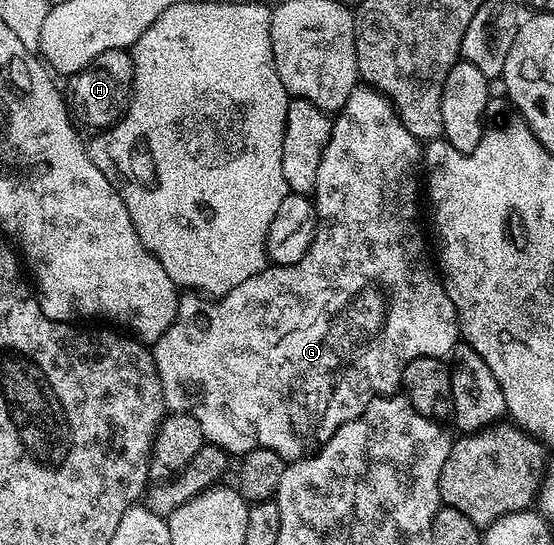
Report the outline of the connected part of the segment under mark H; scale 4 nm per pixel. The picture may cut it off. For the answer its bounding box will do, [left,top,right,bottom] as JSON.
[66,48,132,130]

